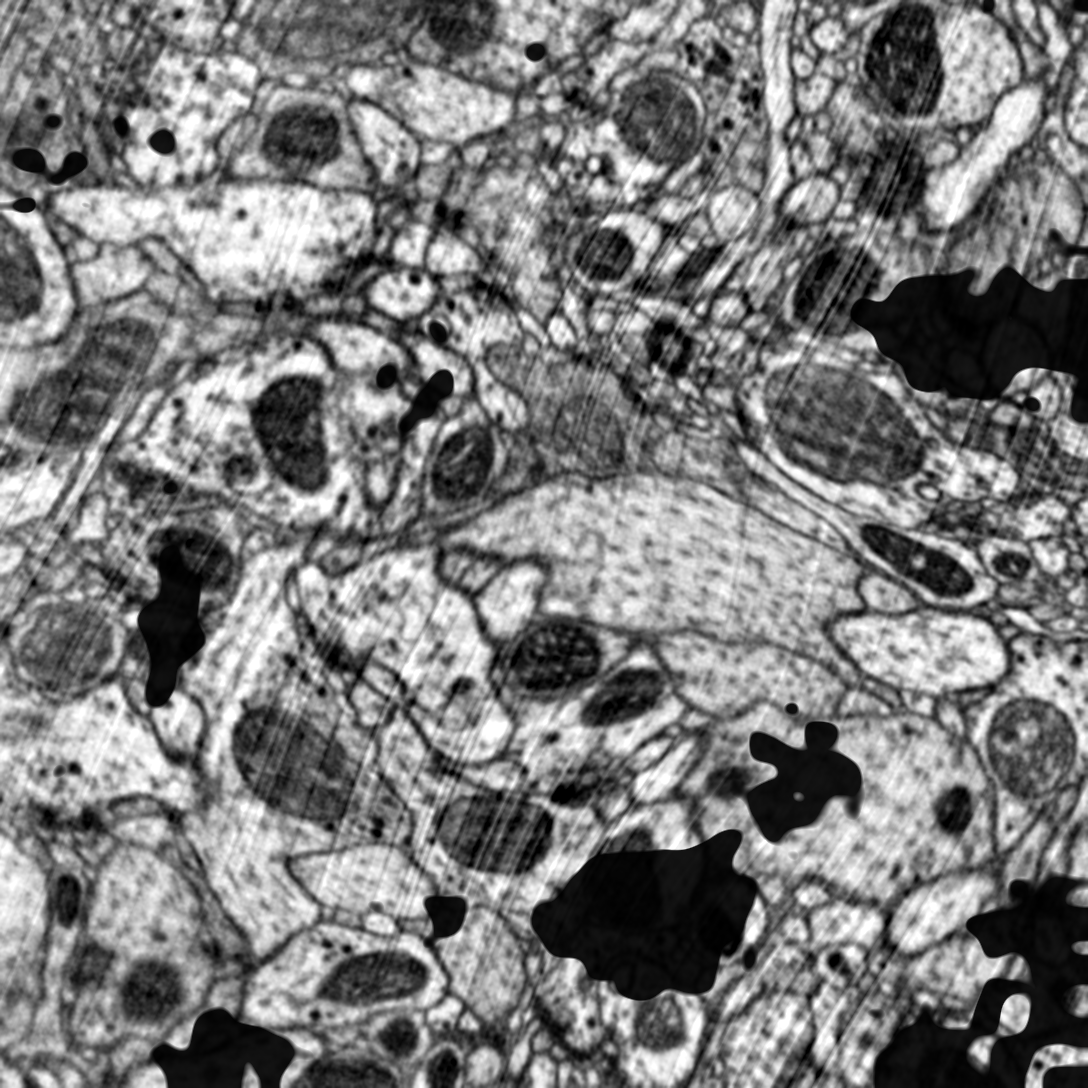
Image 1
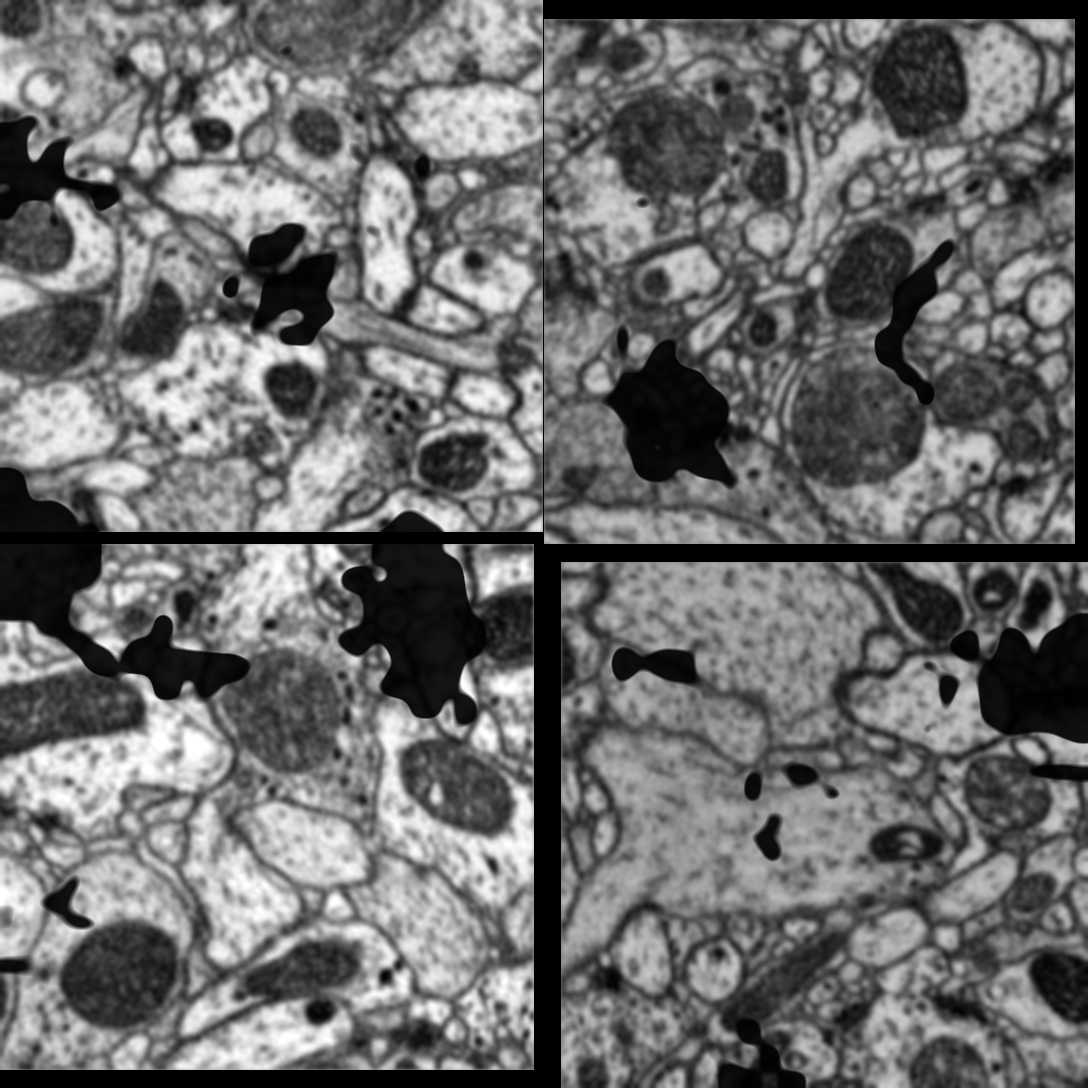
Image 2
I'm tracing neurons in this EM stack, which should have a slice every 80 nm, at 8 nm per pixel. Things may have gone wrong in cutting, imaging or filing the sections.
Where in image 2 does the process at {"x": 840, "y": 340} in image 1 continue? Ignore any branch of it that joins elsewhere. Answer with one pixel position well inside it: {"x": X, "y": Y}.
{"x": 943, "y": 307}

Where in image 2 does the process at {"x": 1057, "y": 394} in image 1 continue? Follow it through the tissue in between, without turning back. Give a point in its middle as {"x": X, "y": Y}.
{"x": 1053, "y": 370}

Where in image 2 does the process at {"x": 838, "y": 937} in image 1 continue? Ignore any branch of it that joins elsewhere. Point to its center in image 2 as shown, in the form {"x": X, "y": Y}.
{"x": 881, "y": 941}

